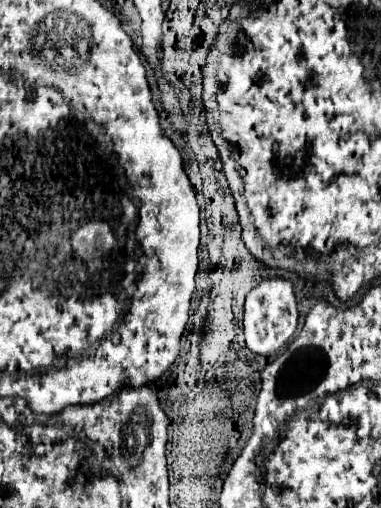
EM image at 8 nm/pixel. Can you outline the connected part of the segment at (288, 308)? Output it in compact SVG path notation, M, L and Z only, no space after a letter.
M280 277L266 279L248 293L244 307L244 337L246 337L246 347L252 353L256 355L276 353L294 335L296 323L298 323L296 297L294 297L294 287L288 279Z

